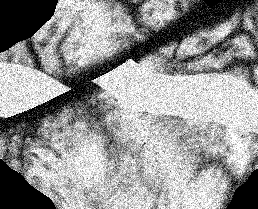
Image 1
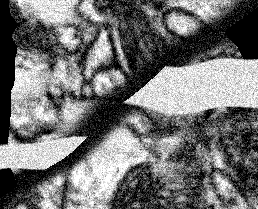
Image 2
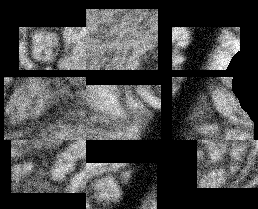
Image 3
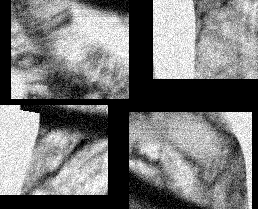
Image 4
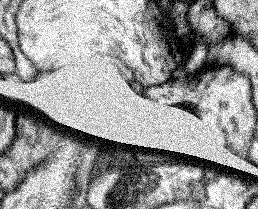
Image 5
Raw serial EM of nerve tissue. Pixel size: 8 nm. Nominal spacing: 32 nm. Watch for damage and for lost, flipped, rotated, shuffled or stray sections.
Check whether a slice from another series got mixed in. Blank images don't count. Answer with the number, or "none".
2

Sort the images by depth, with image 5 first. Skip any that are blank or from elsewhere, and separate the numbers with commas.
5, 1, 4, 3

